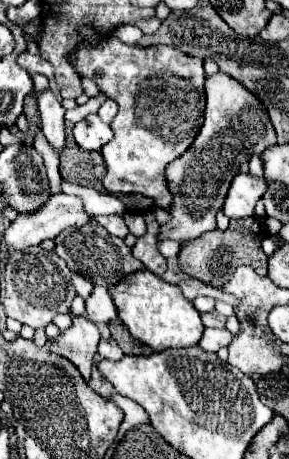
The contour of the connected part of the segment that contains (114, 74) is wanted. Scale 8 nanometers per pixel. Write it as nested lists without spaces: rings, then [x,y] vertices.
[[[110,34],[96,44],[80,42],[78,48],[74,48],[74,52],[70,54],[70,62],[80,76],[92,78],[98,88],[118,104],[118,114],[110,124],[114,130],[114,138],[102,148],[102,156],[108,168],[102,180],[104,188],[112,194],[142,194],[154,200],[162,196],[162,208],[168,210],[172,206],[172,194],[168,190],[164,170],[172,160],[180,158],[190,148],[204,120],[206,76],[202,68],[202,58],[188,56],[172,46],[128,46],[120,42],[114,34]]]

